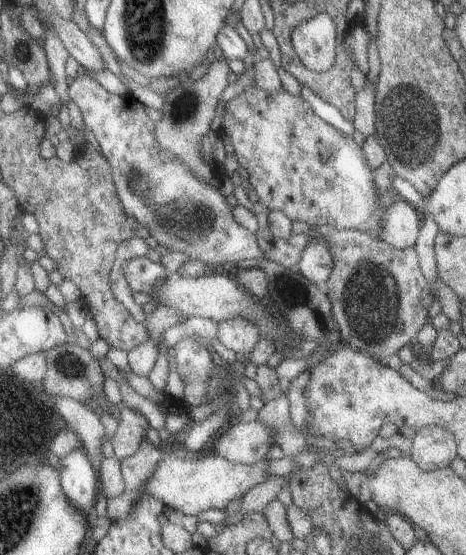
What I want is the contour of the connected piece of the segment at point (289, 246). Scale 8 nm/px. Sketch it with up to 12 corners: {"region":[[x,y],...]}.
{"region":[[358,230],[270,237],[295,270],[312,236],[333,259],[339,344],[385,365],[435,301],[413,246]]}

